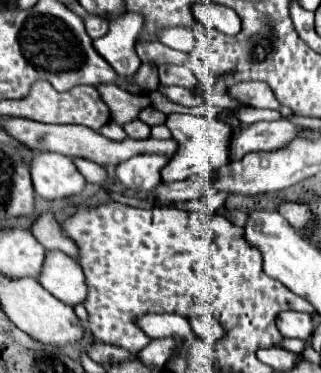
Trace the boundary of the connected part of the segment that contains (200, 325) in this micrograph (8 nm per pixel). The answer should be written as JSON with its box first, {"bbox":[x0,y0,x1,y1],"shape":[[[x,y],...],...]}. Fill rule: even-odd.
{"bbox":[190,317,224,337],"shape":[[[212,317],[190,319],[190,325],[192,325],[194,333],[196,333],[196,335],[200,335],[200,337],[208,337],[208,335],[212,335],[212,337],[222,337],[222,335],[224,335],[222,327],[220,327],[220,325],[218,325],[218,321],[216,321],[216,319],[212,319]]]}

